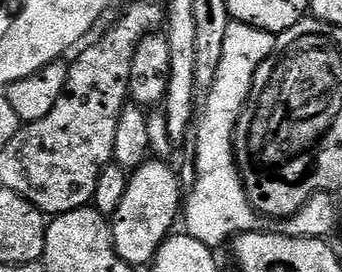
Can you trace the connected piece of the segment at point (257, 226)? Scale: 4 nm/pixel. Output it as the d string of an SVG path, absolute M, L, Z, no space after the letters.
M236 21L229 22L229 24L227 25L227 29L223 33L221 56L219 57L219 61L217 62L216 69L213 71L213 81L212 83L208 84L207 87L209 96L207 96L205 99L205 108L203 108L202 111L200 108L199 118L195 123L195 131L197 127L197 172L195 172L193 175L193 192L191 192L190 195L186 194L183 199L183 223L185 219L184 230L191 237L195 237L195 241L203 241L203 245L207 245L208 247L212 247L214 249L220 248L219 245L224 241L225 238L227 238L226 240L228 240L230 237L244 235L247 231L262 230L263 227L262 216L258 215L257 211L254 210L252 206L250 206L249 200L245 197L245 188L241 186L241 174L237 172L237 165L233 158L233 130L235 129L235 125L237 124L237 118L241 115L241 110L245 108L245 102L247 101L249 90L251 89L251 85L253 84L253 78L255 77L255 69L261 64L262 61L264 61L264 59L266 59L266 57L268 57L272 53L274 38L275 35L272 31L264 31L263 29L252 27L251 25L247 25L246 23L238 23Z

